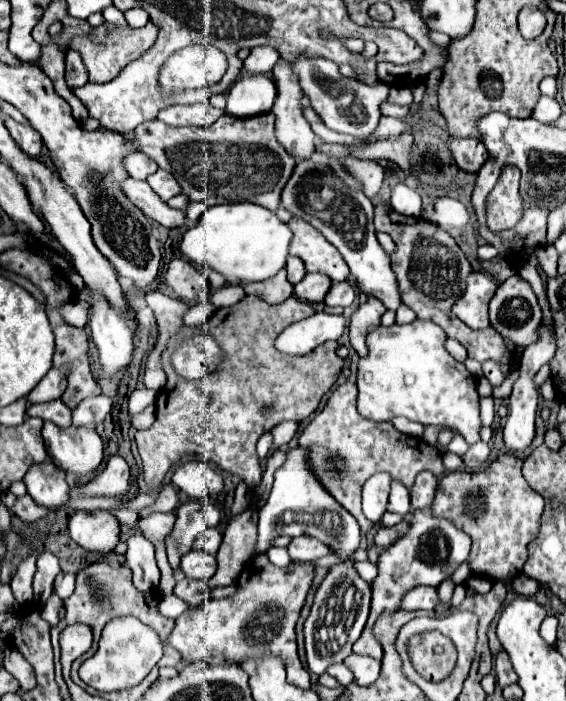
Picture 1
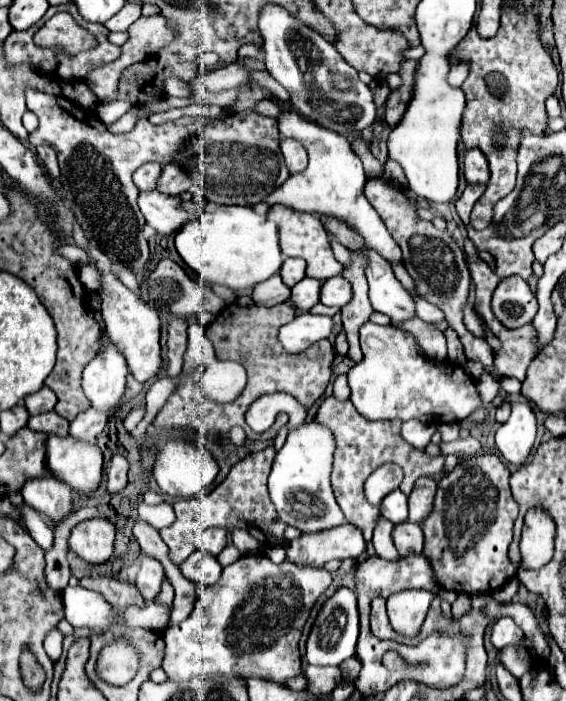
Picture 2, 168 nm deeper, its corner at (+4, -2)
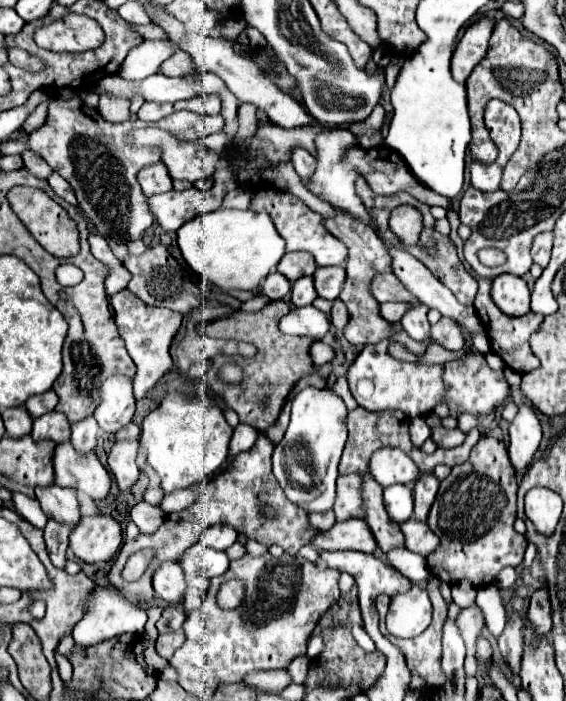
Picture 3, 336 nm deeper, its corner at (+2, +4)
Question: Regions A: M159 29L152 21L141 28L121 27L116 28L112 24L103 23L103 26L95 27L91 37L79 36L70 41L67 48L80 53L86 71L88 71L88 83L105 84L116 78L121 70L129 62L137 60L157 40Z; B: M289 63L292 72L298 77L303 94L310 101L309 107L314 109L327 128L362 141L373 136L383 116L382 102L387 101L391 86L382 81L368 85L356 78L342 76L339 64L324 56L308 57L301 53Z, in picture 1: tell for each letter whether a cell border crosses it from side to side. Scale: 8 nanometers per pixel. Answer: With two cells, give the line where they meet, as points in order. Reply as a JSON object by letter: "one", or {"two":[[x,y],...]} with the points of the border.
{"A":"one","B":"one"}

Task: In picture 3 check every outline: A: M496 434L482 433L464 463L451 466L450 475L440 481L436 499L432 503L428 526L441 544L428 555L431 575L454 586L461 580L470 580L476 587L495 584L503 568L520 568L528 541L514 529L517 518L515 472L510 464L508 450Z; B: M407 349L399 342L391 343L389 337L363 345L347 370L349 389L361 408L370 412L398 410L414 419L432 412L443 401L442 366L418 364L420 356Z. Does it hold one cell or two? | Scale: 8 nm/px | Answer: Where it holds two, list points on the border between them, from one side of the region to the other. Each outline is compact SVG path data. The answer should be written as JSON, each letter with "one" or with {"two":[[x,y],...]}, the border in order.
{"A":"one","B":{"two":[[390,342],[387,350],[393,357],[401,361],[416,363]]}}

